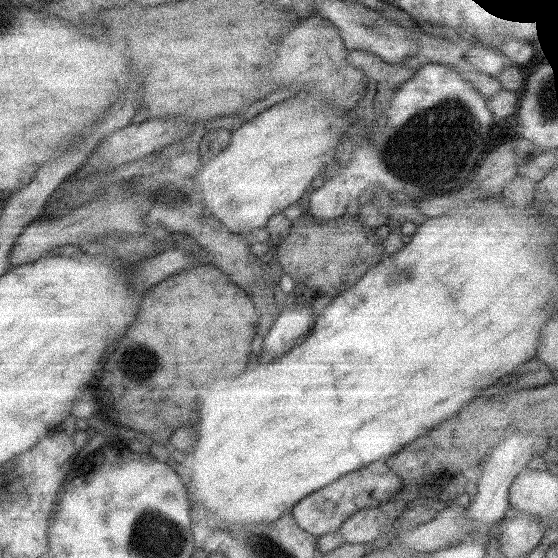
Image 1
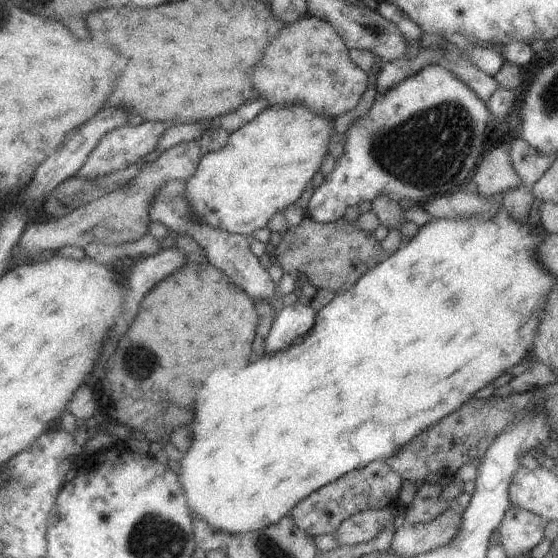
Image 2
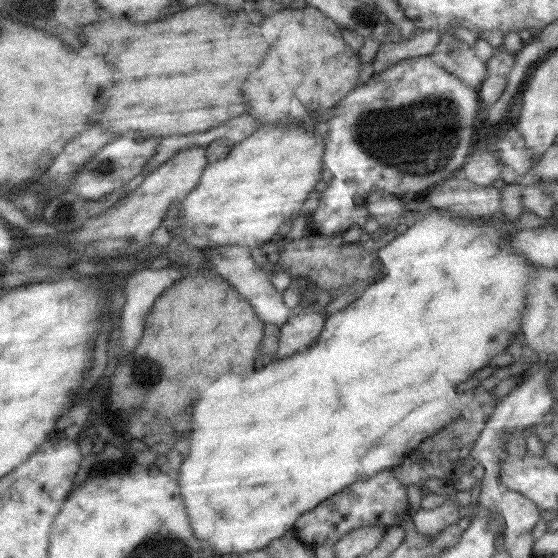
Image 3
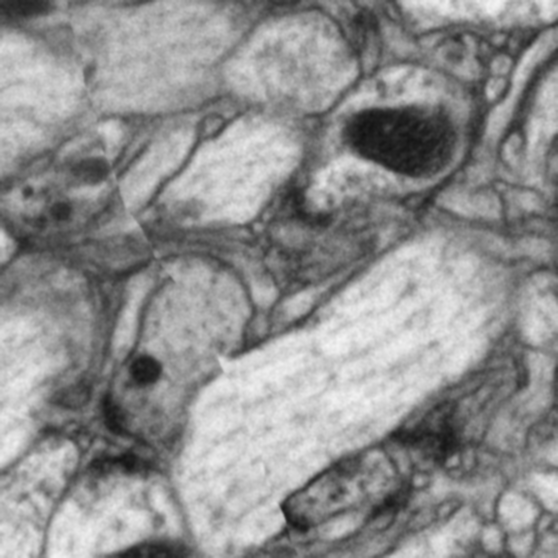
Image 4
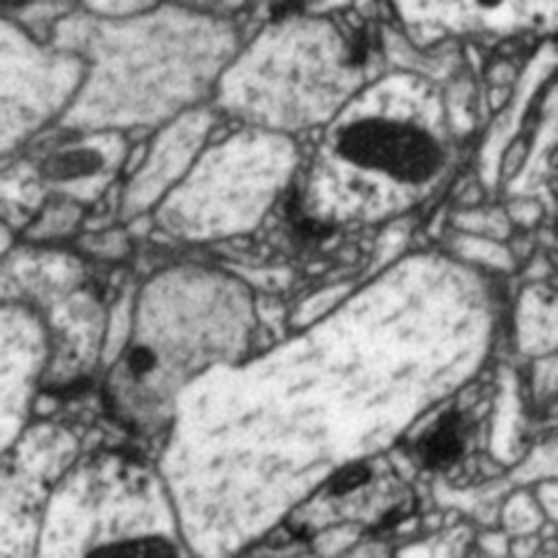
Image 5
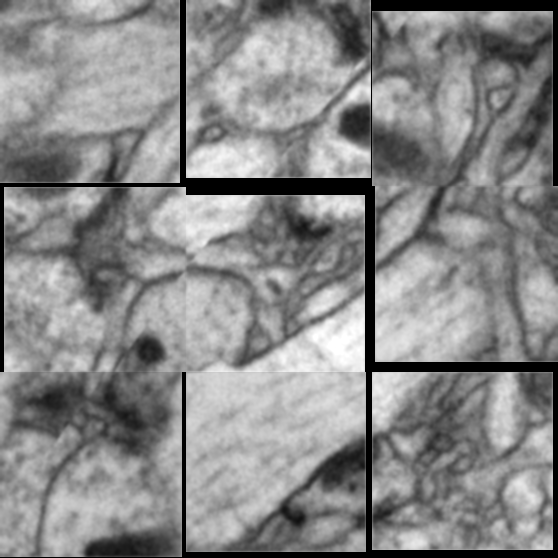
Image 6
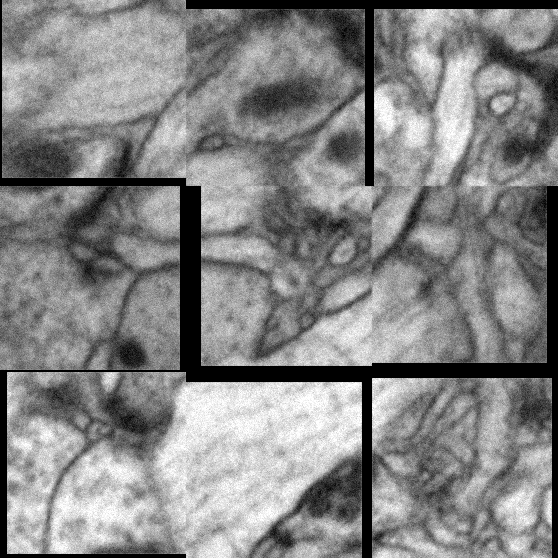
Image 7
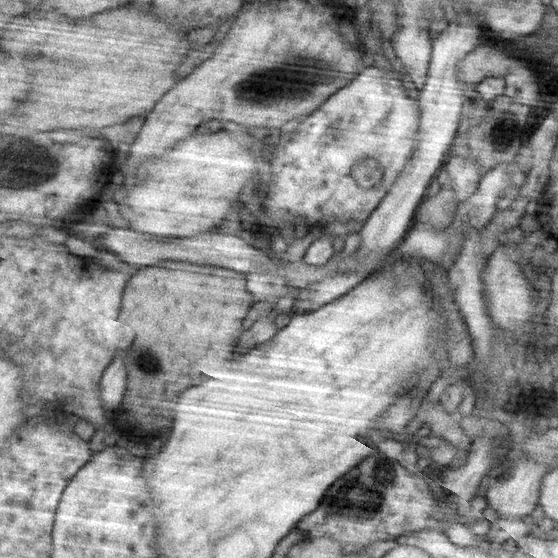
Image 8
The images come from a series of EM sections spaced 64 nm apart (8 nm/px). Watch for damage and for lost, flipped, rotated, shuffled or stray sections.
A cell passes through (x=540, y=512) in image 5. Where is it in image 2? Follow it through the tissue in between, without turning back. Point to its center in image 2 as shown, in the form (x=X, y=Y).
(x=521, y=531)

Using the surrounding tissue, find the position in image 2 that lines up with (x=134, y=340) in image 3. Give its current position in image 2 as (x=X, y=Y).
(x=128, y=328)

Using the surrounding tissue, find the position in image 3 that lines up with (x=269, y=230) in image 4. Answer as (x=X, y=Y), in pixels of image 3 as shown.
(x=279, y=252)

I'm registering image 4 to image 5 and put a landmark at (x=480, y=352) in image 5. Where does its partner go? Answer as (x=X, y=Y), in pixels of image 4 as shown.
(x=476, y=342)

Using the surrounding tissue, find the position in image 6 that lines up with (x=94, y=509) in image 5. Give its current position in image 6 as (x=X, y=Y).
(x=96, y=500)

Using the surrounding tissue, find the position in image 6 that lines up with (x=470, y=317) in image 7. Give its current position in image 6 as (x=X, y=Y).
(x=490, y=308)

